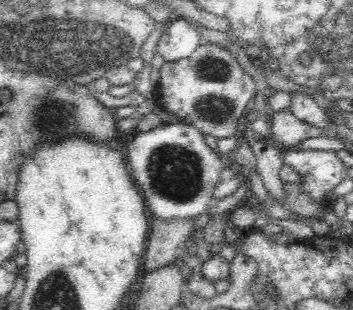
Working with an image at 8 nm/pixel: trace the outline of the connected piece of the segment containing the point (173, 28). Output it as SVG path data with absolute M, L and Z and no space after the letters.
M174 17L159 36L160 40L156 45L156 52L163 56L165 62L174 62L178 59L189 57L202 43L199 34L200 29L196 23L192 23L187 19Z

